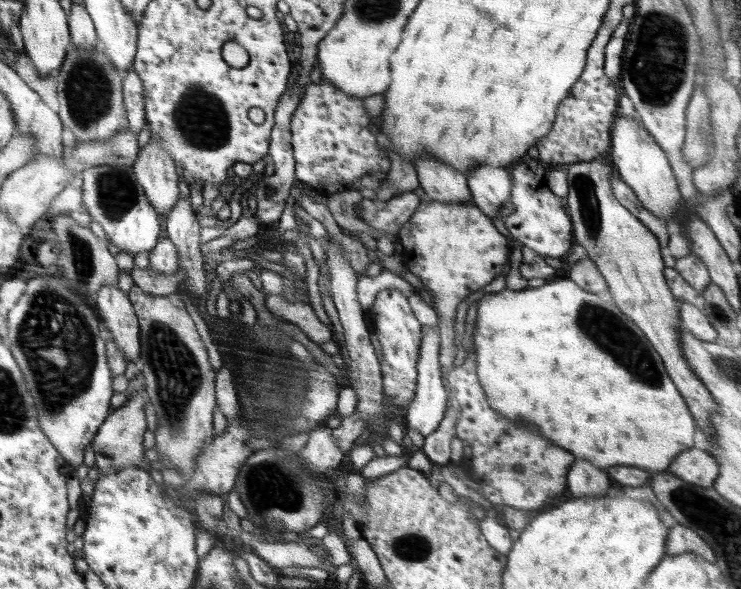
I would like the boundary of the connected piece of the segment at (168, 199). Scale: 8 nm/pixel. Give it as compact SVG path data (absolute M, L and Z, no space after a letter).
M150 139L150 142L140 149L133 170L154 211L160 217L168 216L180 198L180 188L177 164L166 152L166 148L162 147L162 140Z

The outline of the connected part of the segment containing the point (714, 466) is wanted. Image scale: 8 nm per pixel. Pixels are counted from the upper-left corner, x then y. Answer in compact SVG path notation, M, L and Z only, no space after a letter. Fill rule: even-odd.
M694 448L686 450L686 454L678 454L678 458L674 458L674 466L669 466L667 472L672 472L686 482L708 486L711 490L720 476L720 466L709 451Z

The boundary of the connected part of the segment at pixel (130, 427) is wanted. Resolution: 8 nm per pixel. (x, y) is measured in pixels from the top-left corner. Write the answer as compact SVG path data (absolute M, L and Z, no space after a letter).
M143 390L133 392L128 402L106 418L99 432L93 438L95 465L99 475L104 476L109 468L136 468L140 460L144 458L144 448L142 448L142 436L146 432L146 418L144 418L144 393Z

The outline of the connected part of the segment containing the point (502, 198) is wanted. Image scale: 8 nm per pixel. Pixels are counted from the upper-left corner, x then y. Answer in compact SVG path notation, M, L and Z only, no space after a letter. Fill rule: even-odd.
M476 166L466 178L474 205L492 222L501 218L500 209L509 200L512 191L508 169L502 166Z

